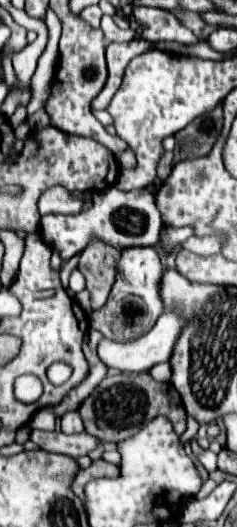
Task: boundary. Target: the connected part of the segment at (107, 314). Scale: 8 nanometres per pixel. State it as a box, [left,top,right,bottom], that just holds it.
[92,247,162,341]

